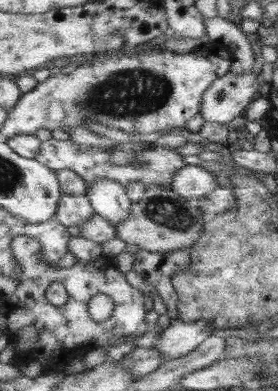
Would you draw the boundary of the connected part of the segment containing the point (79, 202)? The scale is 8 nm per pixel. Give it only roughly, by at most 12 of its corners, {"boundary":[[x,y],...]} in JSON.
{"boundary":[[63,193],[55,218],[80,228],[96,214],[87,194]]}

